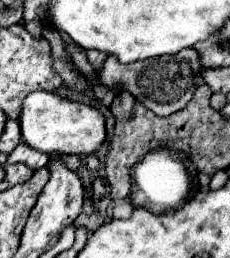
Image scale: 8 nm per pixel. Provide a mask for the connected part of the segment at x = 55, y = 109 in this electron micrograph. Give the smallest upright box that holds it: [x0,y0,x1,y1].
[19,92,105,156]

